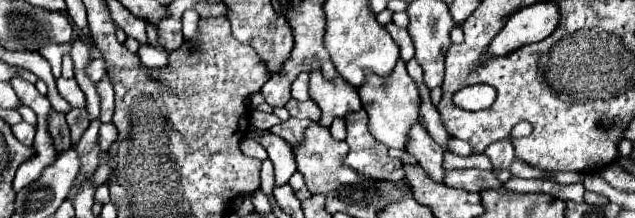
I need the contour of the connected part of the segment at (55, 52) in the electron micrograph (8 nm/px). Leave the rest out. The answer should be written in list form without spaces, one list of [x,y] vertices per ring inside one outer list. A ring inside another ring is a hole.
[[[68,42],[68,44],[46,44],[40,48],[40,54],[46,56],[46,60],[52,64],[52,74],[54,74],[55,79],[61,77],[62,56],[66,52],[70,52],[70,46],[72,46],[72,42]]]

